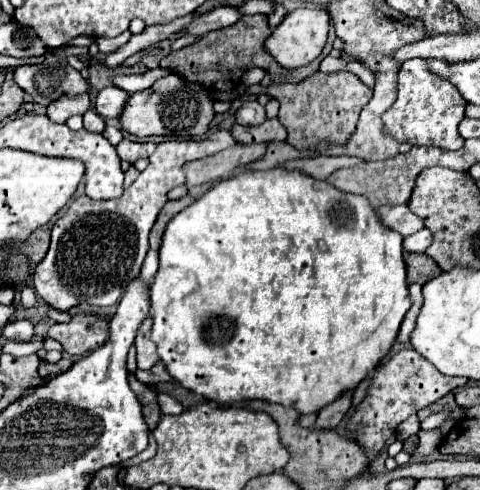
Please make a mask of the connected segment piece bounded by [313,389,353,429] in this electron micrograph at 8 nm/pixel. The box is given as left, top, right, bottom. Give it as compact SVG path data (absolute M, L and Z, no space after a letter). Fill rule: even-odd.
M353 389L345 391L339 399L335 399L333 403L329 403L327 407L323 407L317 415L317 421L315 421L315 429L333 429L341 423L341 419L345 417L345 413L349 411L351 407L351 399L353 399Z

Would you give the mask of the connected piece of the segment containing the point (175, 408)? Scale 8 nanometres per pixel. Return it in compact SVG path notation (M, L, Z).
M159 393L159 405L161 405L163 413L181 413L183 411L181 403L167 393Z

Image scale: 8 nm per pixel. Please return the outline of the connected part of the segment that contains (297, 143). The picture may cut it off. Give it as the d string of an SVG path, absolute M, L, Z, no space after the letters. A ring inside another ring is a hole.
M313 73L301 83L289 85L253 85L246 91L246 95L259 95L266 93L279 99L279 123L287 129L287 141L297 149L311 149L315 151L315 143L319 141L333 141L333 143L345 143L351 133L355 131L359 111L369 101L367 99L367 87L361 83L361 79L353 73Z

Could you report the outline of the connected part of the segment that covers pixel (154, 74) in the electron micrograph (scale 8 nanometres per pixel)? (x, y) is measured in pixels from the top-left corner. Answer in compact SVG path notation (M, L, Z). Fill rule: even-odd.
M161 67L157 69L151 69L151 71L145 71L143 75L121 75L121 77L115 77L113 83L119 87L119 89L125 89L127 93L133 93L133 91L141 91L141 89L147 89L151 87L157 79L165 77L165 75L171 75L173 71L165 71Z

